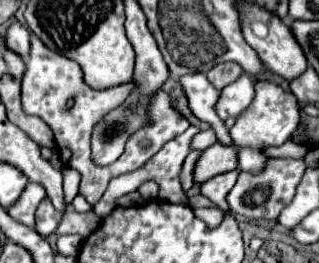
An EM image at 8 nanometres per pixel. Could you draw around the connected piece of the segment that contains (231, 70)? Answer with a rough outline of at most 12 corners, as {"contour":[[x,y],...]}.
{"contour":[[225,62],[213,66],[207,78],[217,90],[235,82],[241,66]]}

